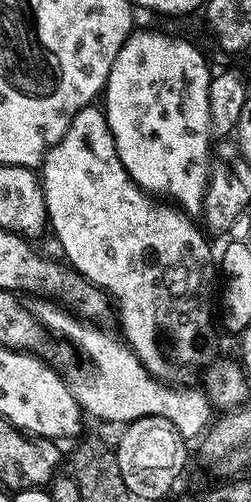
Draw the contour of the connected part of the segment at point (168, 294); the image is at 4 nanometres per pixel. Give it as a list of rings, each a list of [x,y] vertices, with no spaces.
[[[89,106],[83,108],[74,116],[74,122],[66,130],[62,139],[49,148],[45,153],[44,162],[39,169],[40,184],[44,187],[44,201],[48,211],[48,228],[56,235],[56,240],[60,243],[60,248],[64,251],[63,259],[79,276],[84,276],[94,286],[98,286],[108,296],[114,308],[114,316],[120,319],[120,328],[123,339],[126,341],[132,353],[139,358],[141,366],[147,370],[155,380],[161,381],[169,386],[180,386],[183,380],[188,380],[195,374],[196,368],[203,369],[205,365],[213,359],[212,353],[212,283],[217,283],[218,268],[214,263],[214,252],[208,245],[209,237],[198,227],[197,221],[189,216],[187,212],[180,211],[179,208],[168,202],[161,202],[157,197],[143,192],[130,178],[126,172],[126,166],[118,158],[118,150],[114,142],[114,134],[108,125],[108,119],[104,117],[104,109],[100,106]]]

